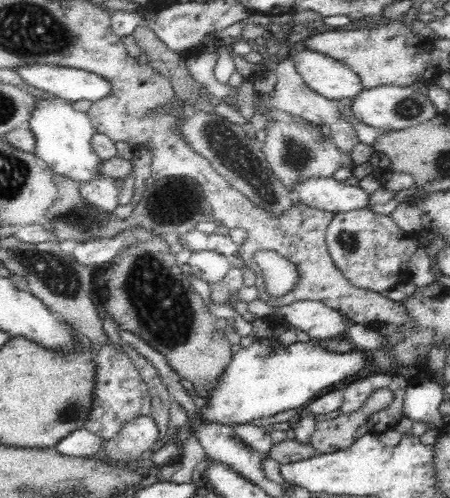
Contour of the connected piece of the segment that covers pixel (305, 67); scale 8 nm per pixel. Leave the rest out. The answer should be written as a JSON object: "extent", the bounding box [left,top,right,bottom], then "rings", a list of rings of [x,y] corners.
{"extent":[293,50,363,100],"rings":[[[302,50],[293,62],[305,85],[328,100],[353,99],[363,90],[361,79],[348,66],[326,54]]]}

